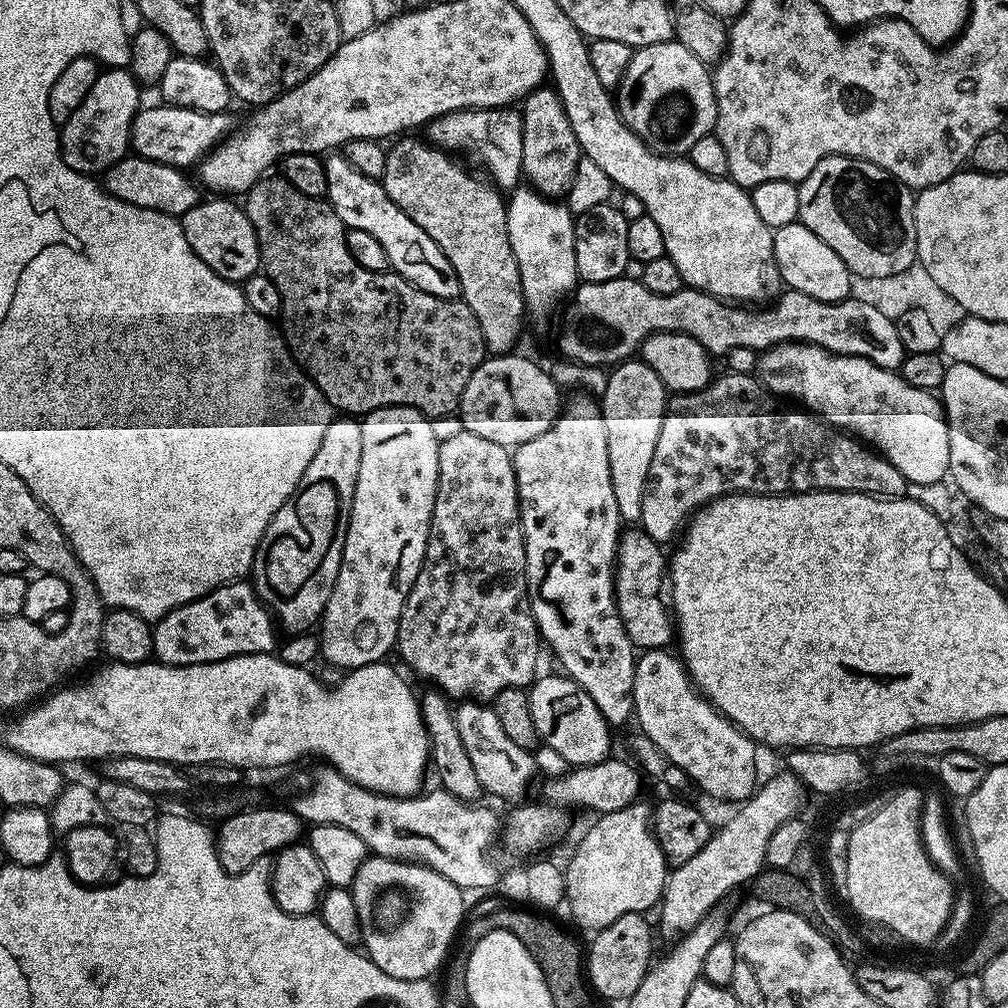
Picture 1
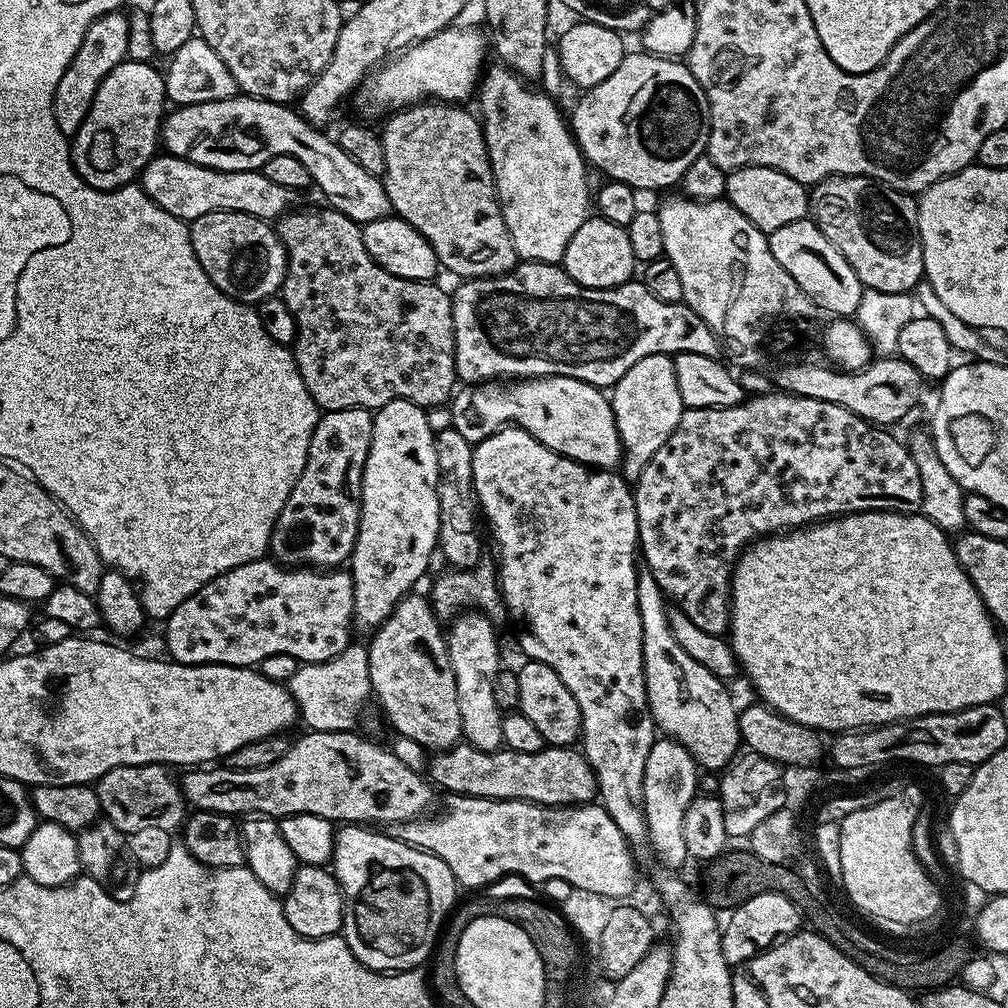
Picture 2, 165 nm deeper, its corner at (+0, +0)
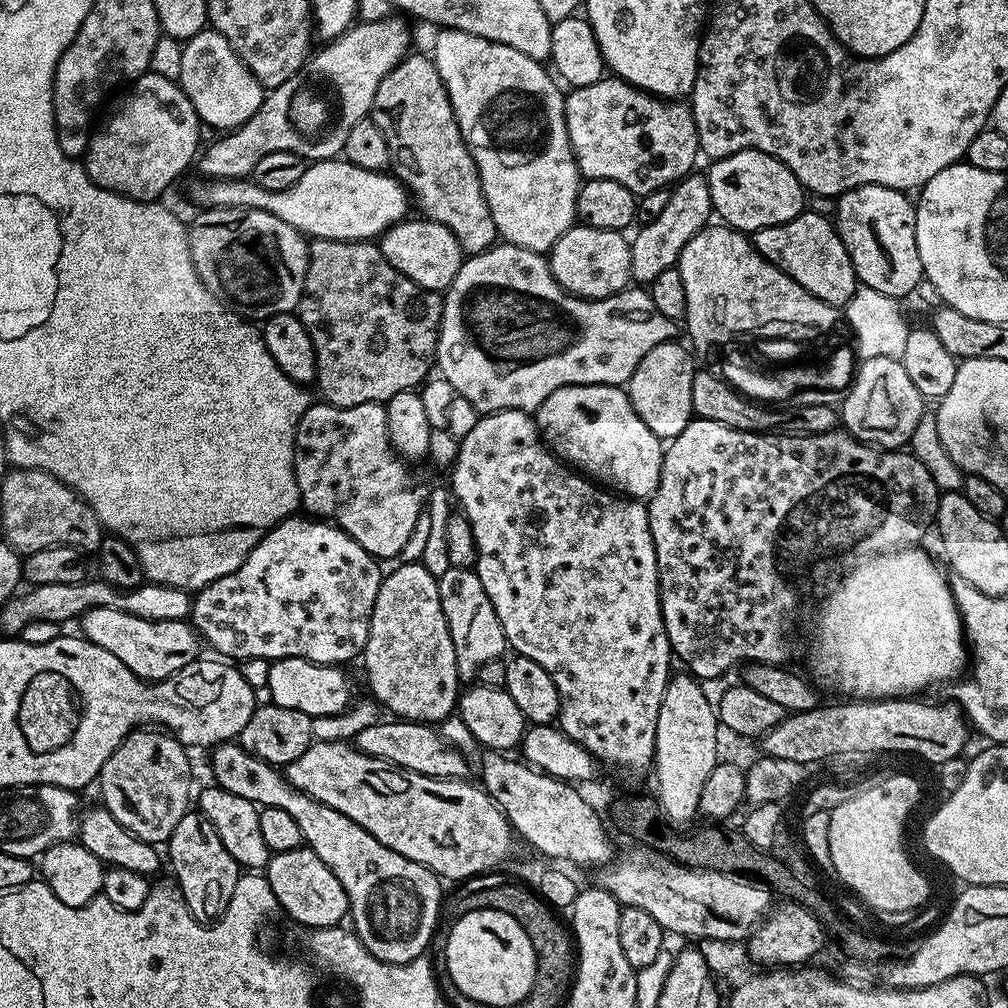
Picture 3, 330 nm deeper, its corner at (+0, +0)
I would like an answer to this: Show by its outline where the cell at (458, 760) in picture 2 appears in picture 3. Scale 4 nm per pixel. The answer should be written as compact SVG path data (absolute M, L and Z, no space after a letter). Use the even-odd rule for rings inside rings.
M399 718L381 719L366 730L358 733L354 746L370 758L384 760L395 768L405 768L414 774L422 774L439 780L463 780L469 774L470 762L457 748L444 741L435 727L414 720Z

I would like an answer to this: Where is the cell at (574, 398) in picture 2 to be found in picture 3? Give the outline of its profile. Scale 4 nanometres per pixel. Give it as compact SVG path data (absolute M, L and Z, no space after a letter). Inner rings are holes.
M571 384L554 390L534 414L536 428L549 452L579 470L597 485L625 497L647 501L662 474L665 445L638 418L623 387L611 384Z

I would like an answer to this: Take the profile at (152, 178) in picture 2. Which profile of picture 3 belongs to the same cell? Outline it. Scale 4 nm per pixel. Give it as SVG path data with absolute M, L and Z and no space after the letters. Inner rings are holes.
M337 158L335 160L318 160L305 167L302 178L294 182L286 190L262 190L251 178L242 180L214 180L211 178L197 179L192 188L192 200L201 204L201 209L209 208L253 208L266 210L274 214L274 218L282 218L294 230L303 232L305 237L318 240L366 240L375 241L384 235L384 231L393 228L409 215L410 193L395 176L388 172L362 170L362 166L354 166L349 160Z

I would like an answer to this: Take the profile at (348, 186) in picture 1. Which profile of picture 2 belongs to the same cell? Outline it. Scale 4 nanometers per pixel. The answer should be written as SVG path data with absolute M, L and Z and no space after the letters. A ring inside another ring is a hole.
M243 94L218 102L181 104L165 115L160 125L160 139L167 155L177 156L219 172L255 172L263 169L264 164L270 162L270 158L278 158L278 154L290 154L298 158L302 166L306 166L313 185L317 189L320 187L321 194L328 199L325 200L327 207L346 214L346 218L350 218L355 224L363 226L392 212L392 203L384 189L383 179L362 170L362 166L358 166L358 162L354 162L354 158L350 158L350 154L346 154L346 150L342 150L342 146L338 146L331 135L327 136L324 130L301 116L295 107L286 104L266 102Z

